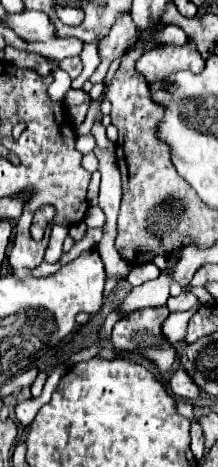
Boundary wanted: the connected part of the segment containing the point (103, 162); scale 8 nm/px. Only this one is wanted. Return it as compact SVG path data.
M94 149L100 161L100 173L102 173L102 183L100 183L100 209L106 213L106 223L116 223L118 209L120 209L120 171L116 167L116 155L114 151L104 151L104 149Z

